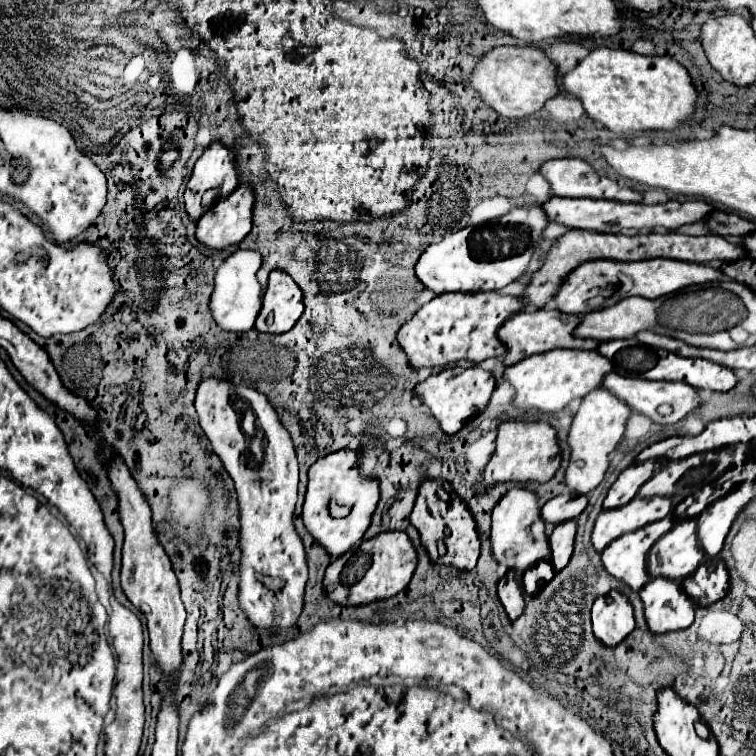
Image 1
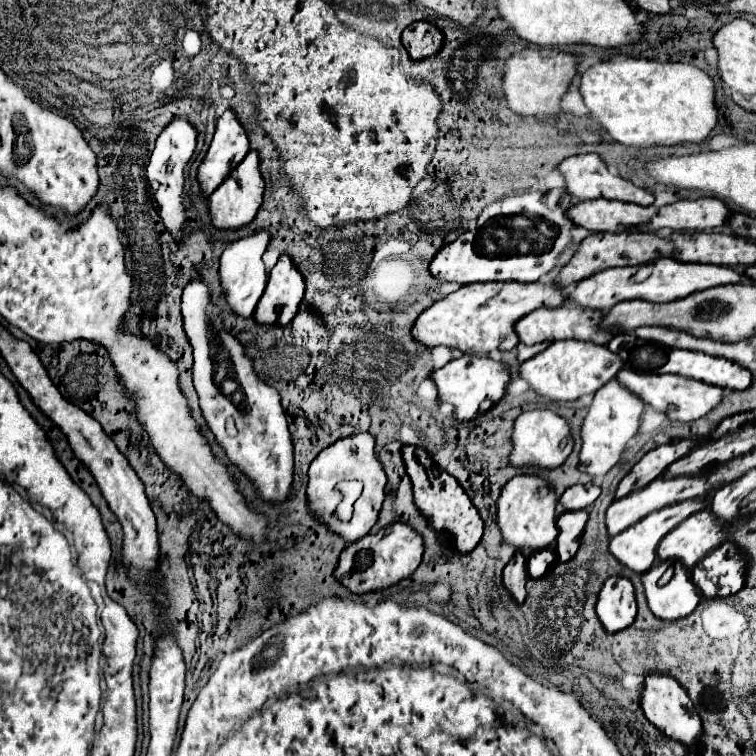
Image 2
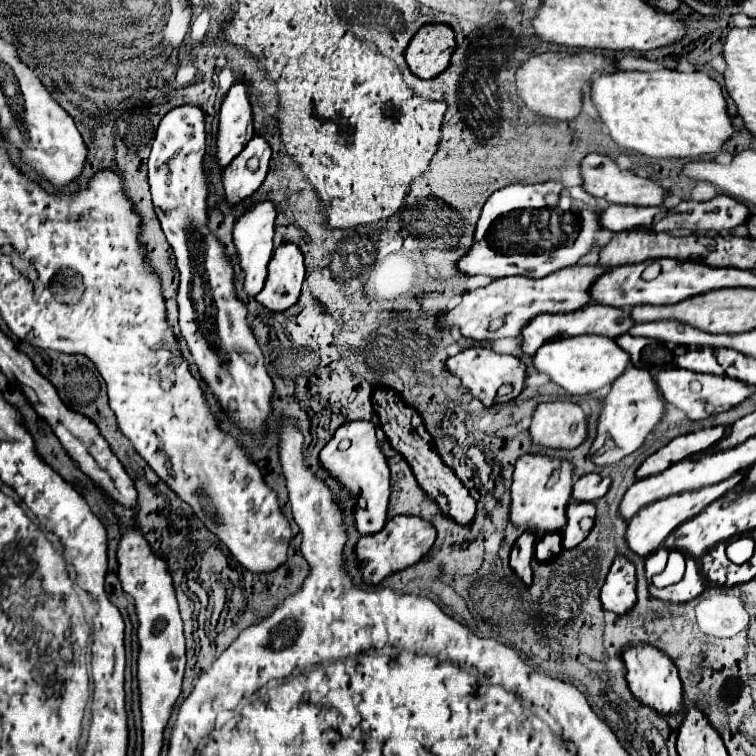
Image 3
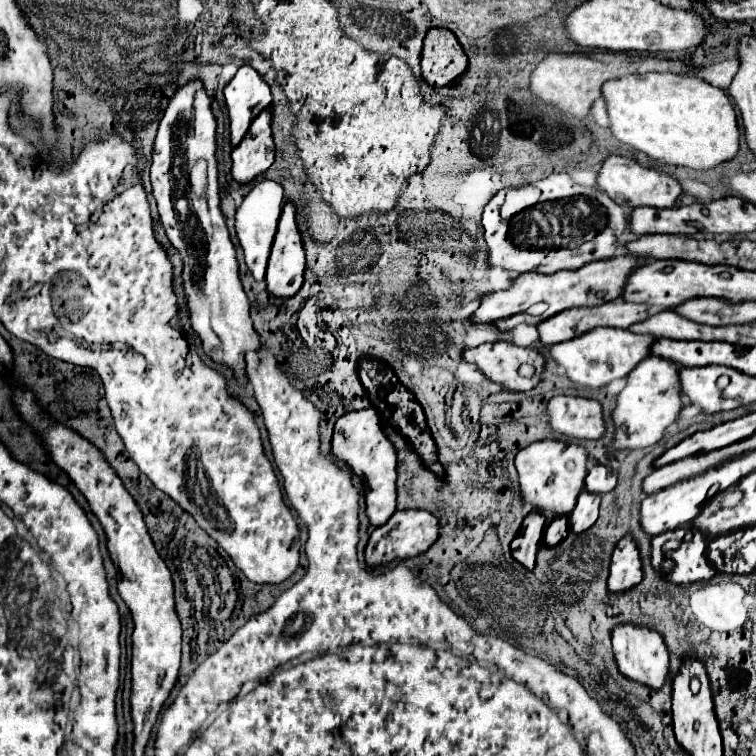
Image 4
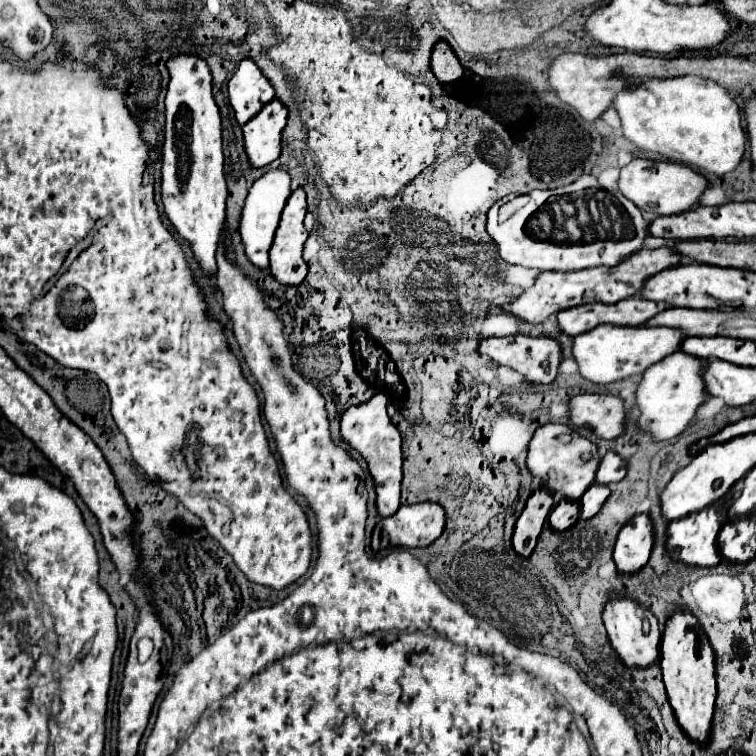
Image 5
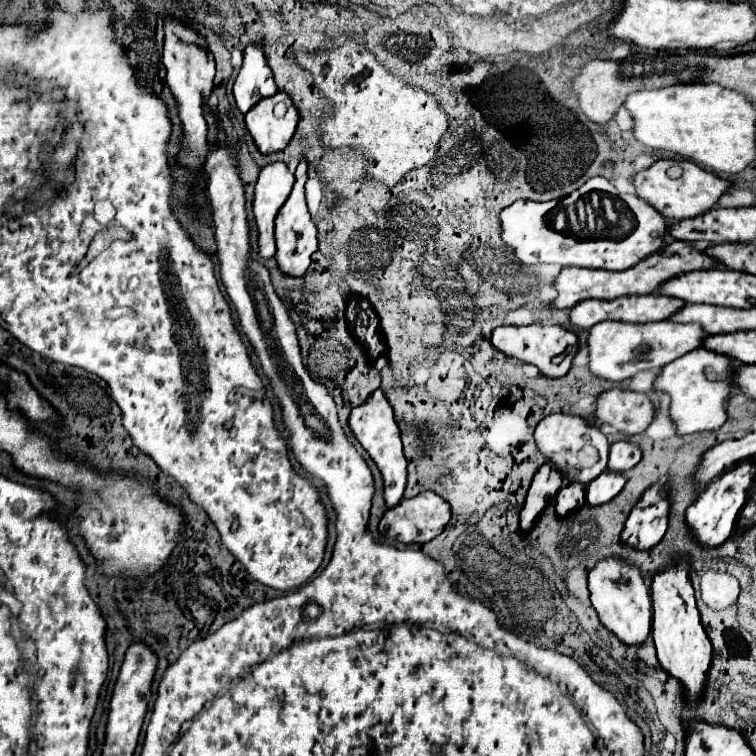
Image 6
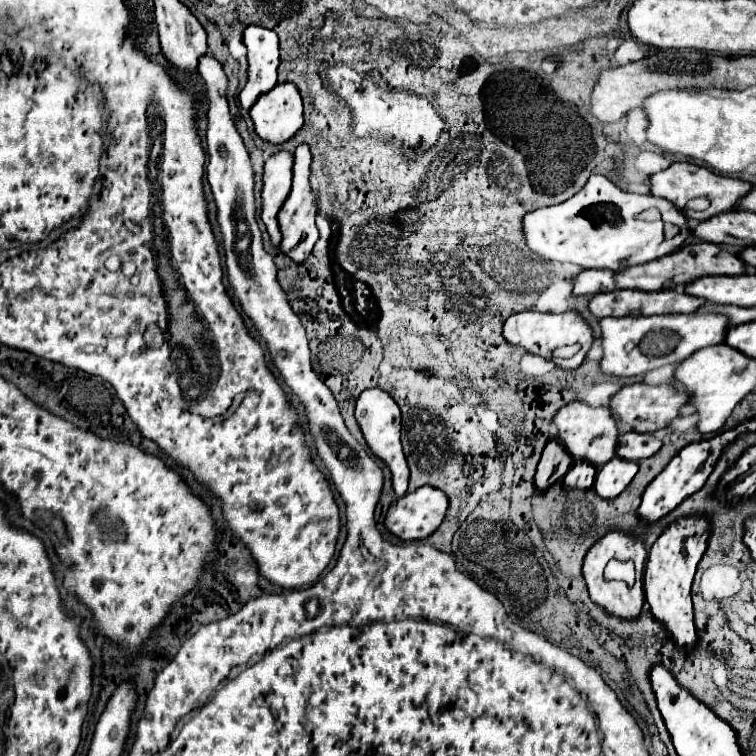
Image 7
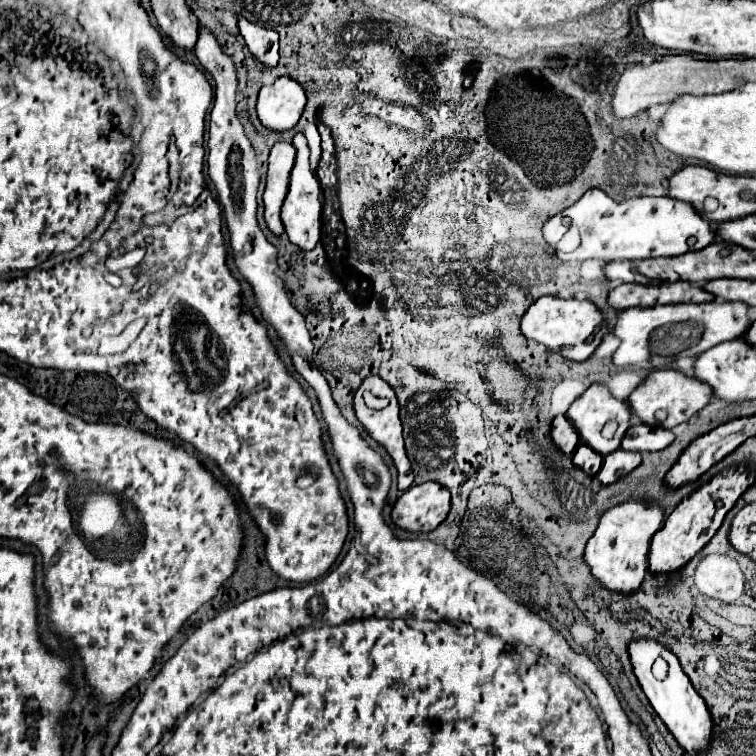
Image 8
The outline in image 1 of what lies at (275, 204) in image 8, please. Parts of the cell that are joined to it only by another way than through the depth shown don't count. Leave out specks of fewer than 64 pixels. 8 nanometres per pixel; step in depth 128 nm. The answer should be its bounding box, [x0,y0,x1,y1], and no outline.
[210,250,262,332]

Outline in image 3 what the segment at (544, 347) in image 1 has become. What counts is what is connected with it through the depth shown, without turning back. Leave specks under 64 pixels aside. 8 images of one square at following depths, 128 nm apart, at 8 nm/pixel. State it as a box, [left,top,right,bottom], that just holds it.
[522,302,634,356]

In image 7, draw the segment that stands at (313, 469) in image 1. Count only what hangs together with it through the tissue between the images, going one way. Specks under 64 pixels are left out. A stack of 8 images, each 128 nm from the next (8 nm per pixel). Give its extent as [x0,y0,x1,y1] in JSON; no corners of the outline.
[356,388,410,498]

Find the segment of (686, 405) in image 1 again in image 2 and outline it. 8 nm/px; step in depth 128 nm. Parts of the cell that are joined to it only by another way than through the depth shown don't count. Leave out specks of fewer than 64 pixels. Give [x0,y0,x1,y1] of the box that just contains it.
[616,370,724,422]

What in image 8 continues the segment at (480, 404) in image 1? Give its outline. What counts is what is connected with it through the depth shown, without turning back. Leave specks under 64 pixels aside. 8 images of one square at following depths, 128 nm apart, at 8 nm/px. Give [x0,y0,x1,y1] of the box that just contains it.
[520,296,602,362]

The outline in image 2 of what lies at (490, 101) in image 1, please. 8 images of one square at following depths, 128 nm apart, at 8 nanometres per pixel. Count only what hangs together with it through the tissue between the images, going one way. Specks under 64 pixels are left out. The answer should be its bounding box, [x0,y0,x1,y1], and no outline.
[502,48,576,114]

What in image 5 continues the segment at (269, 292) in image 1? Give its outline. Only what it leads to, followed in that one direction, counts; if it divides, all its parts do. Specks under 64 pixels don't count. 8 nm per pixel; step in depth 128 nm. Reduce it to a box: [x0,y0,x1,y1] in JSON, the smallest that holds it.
[270,188,308,286]

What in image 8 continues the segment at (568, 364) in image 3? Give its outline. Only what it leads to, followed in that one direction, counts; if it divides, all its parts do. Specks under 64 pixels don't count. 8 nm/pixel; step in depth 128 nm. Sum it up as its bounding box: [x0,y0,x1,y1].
[612,298,750,370]

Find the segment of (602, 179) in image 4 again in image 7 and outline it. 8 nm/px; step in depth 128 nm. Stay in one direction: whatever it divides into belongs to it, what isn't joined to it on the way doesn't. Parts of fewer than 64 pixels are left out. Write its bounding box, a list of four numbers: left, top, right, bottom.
[650,162,752,222]

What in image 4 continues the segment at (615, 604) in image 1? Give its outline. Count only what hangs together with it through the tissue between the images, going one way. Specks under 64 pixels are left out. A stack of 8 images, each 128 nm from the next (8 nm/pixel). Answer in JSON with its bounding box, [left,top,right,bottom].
[608,536,642,592]

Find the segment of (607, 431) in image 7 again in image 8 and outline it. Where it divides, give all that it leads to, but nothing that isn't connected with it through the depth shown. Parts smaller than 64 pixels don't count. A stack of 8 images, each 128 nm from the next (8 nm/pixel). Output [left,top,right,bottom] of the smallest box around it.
[566,384,632,456]

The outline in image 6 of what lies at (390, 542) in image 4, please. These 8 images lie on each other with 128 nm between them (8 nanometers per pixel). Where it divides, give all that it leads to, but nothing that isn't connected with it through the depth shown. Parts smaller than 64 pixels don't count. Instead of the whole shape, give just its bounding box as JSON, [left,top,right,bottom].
[378,492,450,544]

